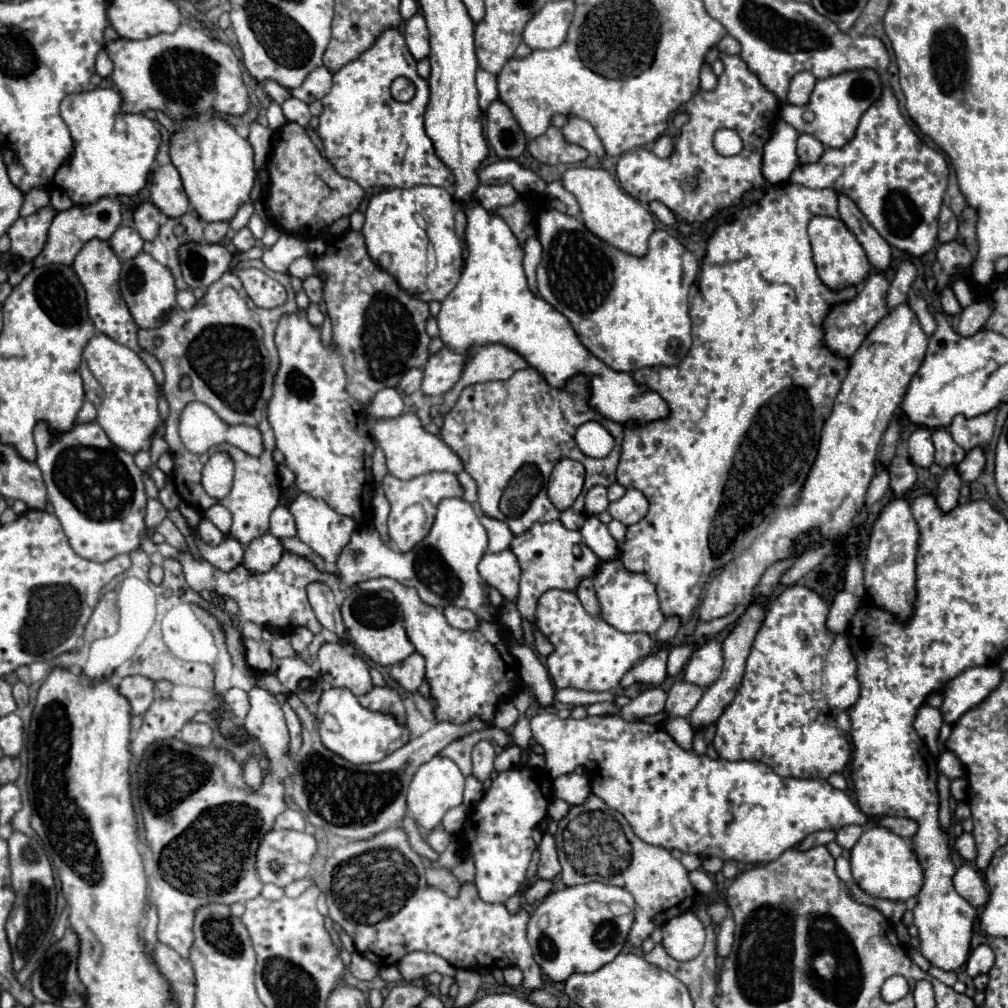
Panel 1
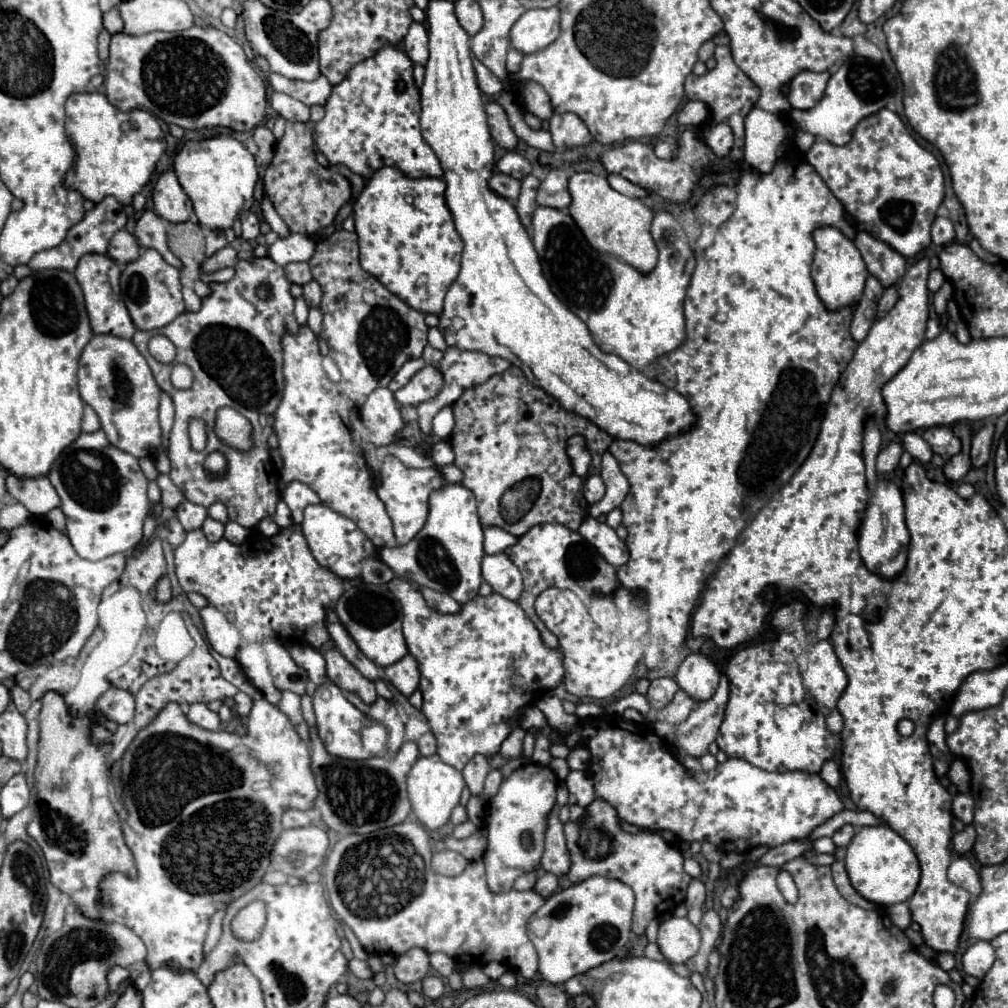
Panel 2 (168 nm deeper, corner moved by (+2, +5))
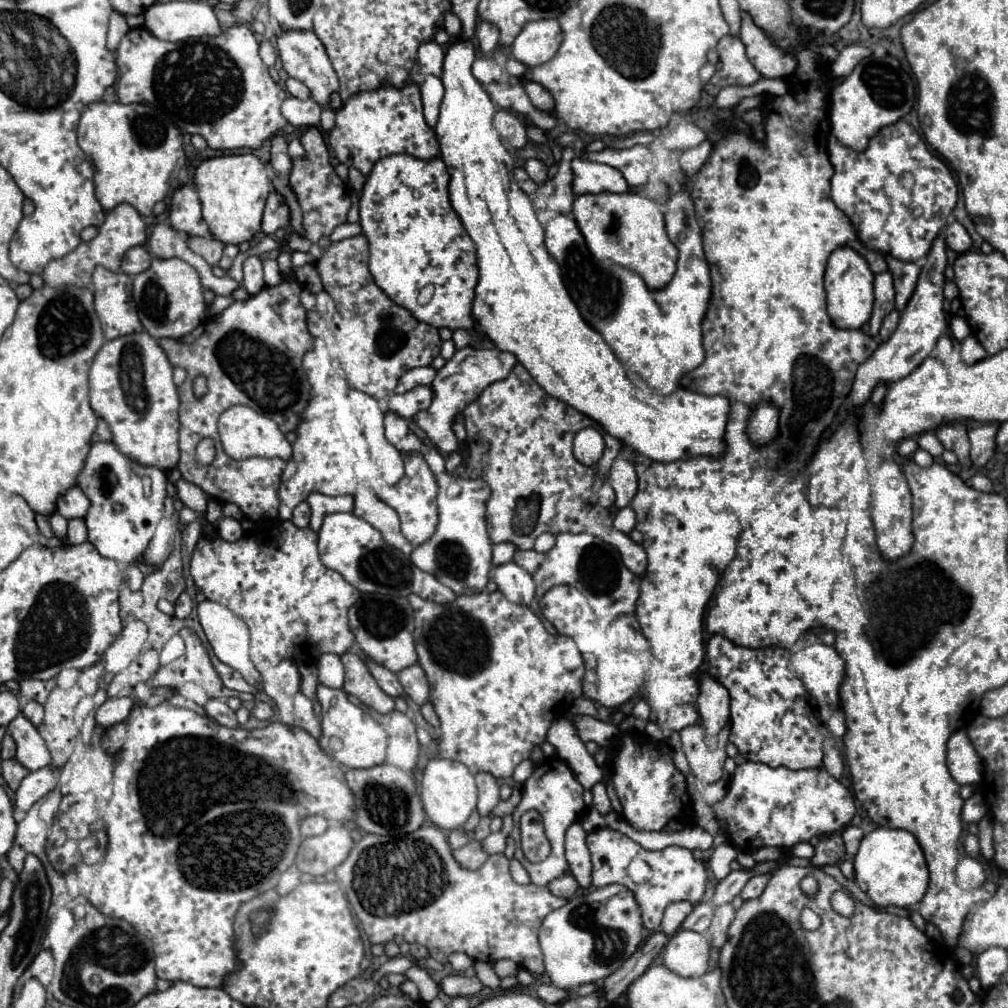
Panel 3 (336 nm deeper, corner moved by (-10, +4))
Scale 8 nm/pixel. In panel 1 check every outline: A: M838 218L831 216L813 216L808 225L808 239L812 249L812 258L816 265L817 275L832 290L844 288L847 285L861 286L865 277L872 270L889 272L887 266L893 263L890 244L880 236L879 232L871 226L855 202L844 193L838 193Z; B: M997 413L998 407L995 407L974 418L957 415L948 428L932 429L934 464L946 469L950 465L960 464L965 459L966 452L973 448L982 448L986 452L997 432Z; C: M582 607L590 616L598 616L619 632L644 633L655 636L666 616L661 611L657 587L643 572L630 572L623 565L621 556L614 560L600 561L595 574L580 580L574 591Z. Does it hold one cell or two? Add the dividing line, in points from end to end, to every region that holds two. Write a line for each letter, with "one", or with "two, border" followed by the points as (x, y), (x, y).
A: two, border (838, 218), (856, 238), (873, 269)
B: two, border (948, 428), (952, 438), (964, 449), (965, 453)
C: two, border (592, 577), (593, 589), (599, 607), (599, 616)

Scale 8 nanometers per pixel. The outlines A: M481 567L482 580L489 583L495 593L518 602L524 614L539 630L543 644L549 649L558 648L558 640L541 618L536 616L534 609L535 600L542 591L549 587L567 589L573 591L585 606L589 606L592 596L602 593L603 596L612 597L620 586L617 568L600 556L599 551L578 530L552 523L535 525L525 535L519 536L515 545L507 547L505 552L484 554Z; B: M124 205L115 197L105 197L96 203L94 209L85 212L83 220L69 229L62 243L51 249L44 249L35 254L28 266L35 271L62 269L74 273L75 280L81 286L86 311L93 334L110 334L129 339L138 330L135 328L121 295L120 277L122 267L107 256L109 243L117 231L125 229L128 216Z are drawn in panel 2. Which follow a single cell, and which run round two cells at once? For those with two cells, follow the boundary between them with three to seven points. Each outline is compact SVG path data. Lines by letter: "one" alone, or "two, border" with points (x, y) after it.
A: two, border (505, 552), (506, 556), (518, 568), (522, 578), (523, 588), (518, 601)
B: two, border (105, 254), (95, 252), (85, 254), (76, 264), (74, 272)

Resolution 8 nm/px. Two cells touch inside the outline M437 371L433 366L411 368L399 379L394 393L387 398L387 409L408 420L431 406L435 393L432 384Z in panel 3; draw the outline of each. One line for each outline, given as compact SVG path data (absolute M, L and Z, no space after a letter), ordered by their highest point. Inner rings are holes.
M431 365L411 368L411 370L407 370L407 372L404 372L403 376L401 376L394 393L405 393L415 388L415 386L430 385L436 374L437 371Z
M430 385L415 386L405 393L392 393L387 398L387 409L408 420L414 419L417 413L427 410L435 398L435 393Z

